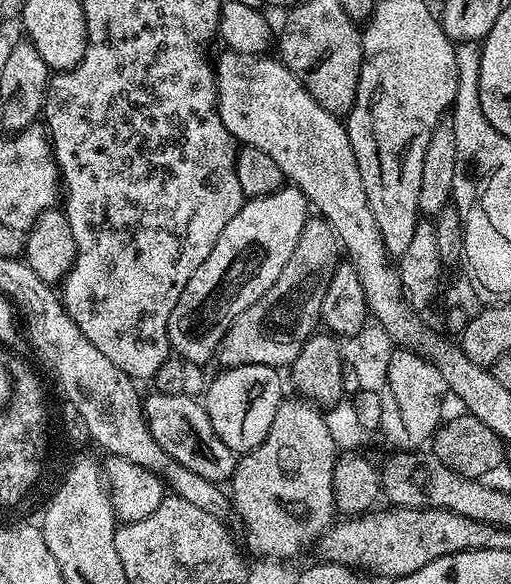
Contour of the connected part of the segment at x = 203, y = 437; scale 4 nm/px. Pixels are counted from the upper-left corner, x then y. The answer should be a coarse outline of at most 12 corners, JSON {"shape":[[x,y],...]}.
{"shape":[[143,397],[150,434],[170,458],[218,485],[237,453],[203,403]]}

